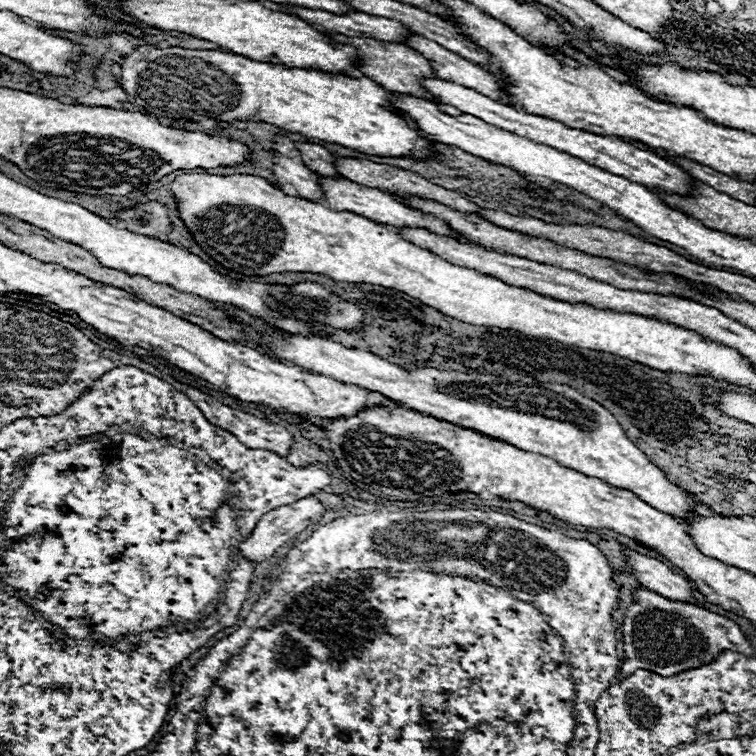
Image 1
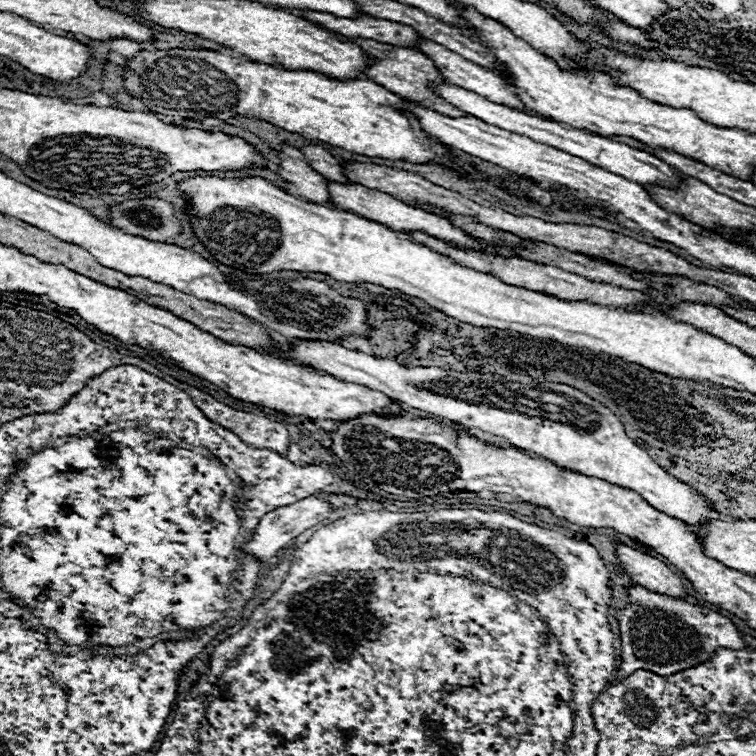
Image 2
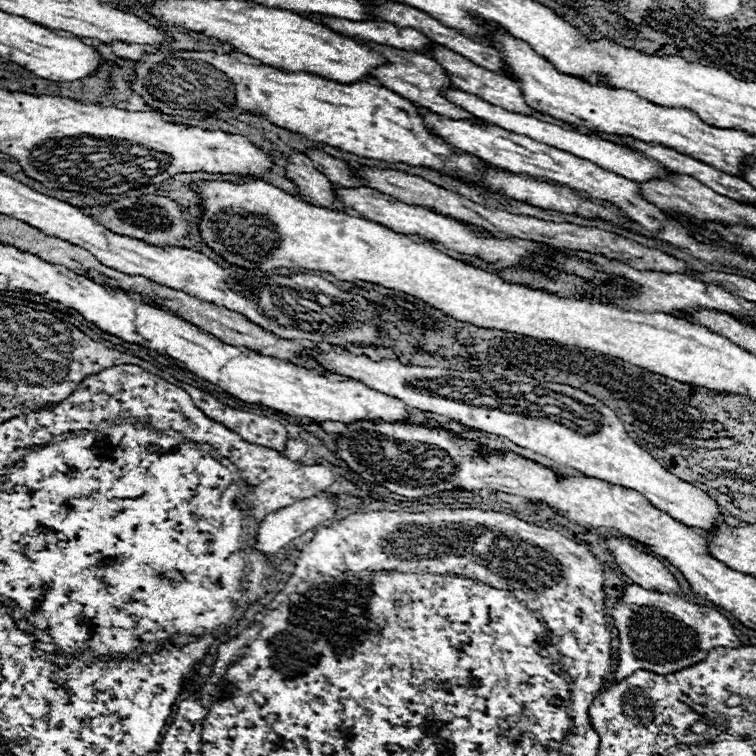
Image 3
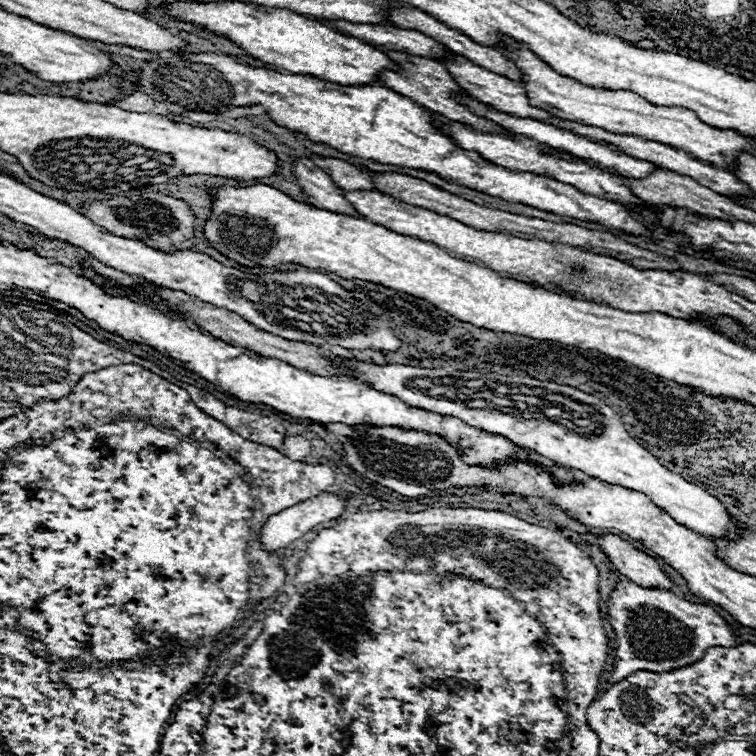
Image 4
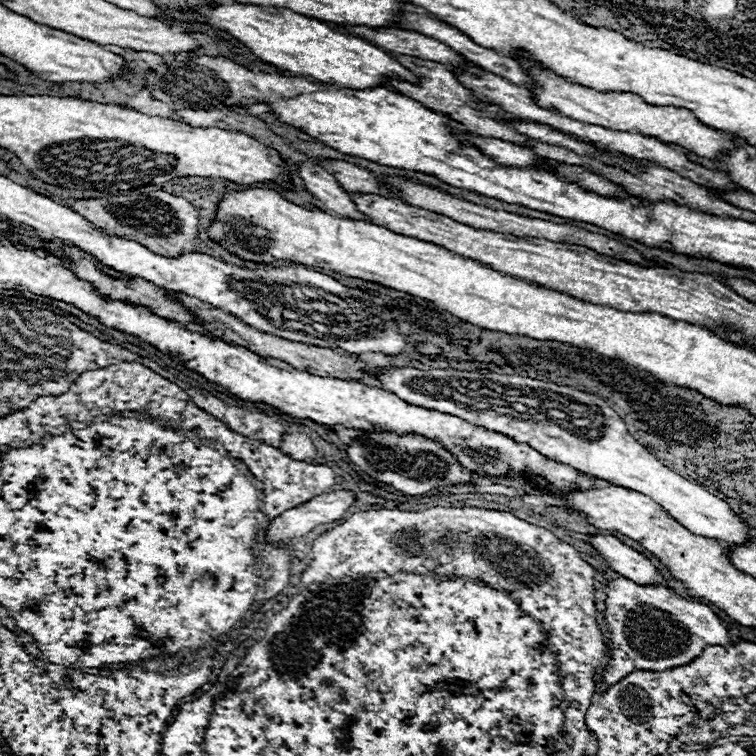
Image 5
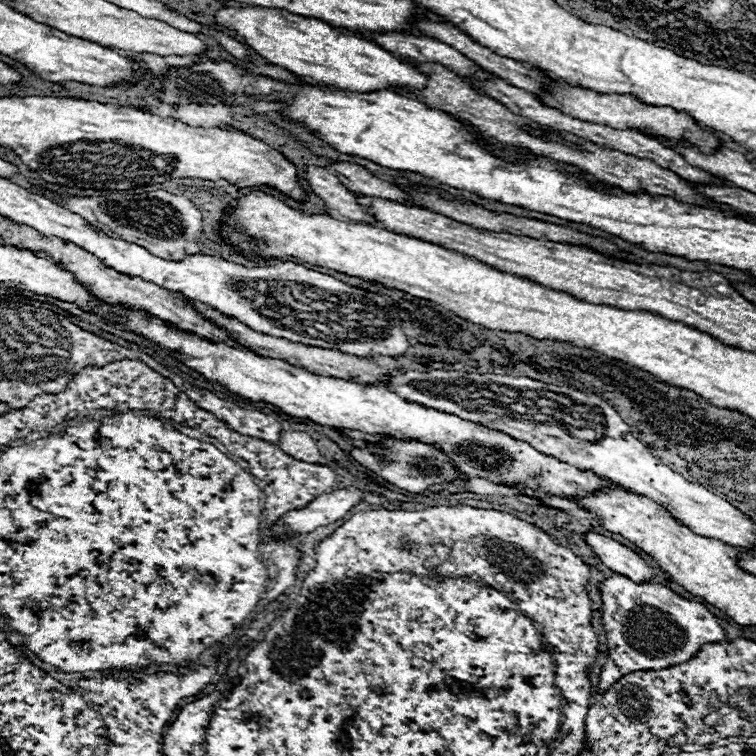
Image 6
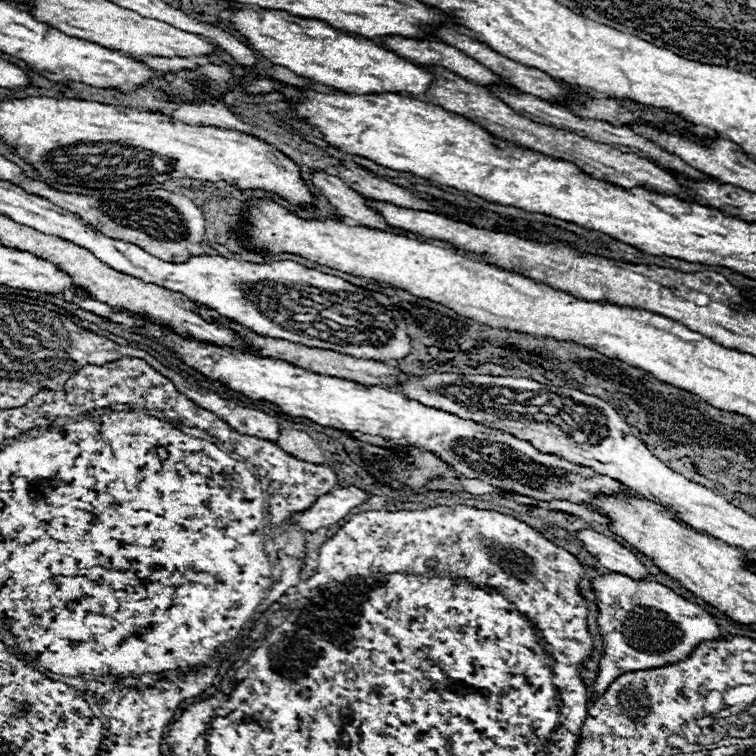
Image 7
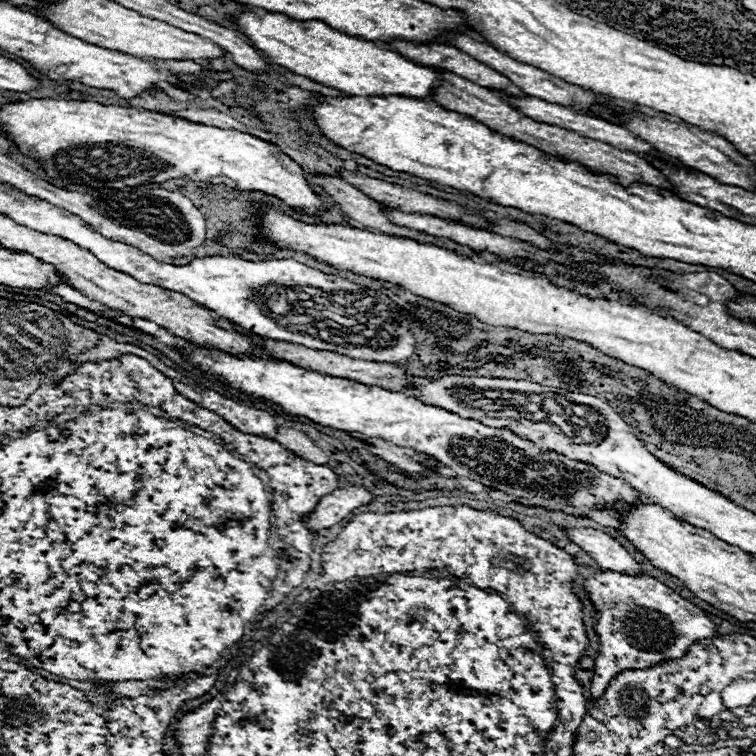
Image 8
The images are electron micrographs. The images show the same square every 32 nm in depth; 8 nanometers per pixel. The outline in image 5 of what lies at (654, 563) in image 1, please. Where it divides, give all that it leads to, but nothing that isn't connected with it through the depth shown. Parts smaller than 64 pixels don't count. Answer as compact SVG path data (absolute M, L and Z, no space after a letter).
M592 536L592 546L596 546L612 570L628 580L642 586L666 586L666 578L658 572L656 564L616 536Z

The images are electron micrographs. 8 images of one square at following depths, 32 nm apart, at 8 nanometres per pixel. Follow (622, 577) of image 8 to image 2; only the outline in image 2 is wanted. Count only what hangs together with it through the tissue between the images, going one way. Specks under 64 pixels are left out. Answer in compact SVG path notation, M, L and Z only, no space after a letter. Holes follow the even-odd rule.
M642 586L630 588L630 604L618 612L618 622L622 636L622 662L618 666L618 680L640 668L660 676L672 676L674 672L704 664L718 648L748 648L738 634L736 624L726 616L710 608L688 604L686 600L656 594ZM634 604L638 604L638 608L630 608Z

